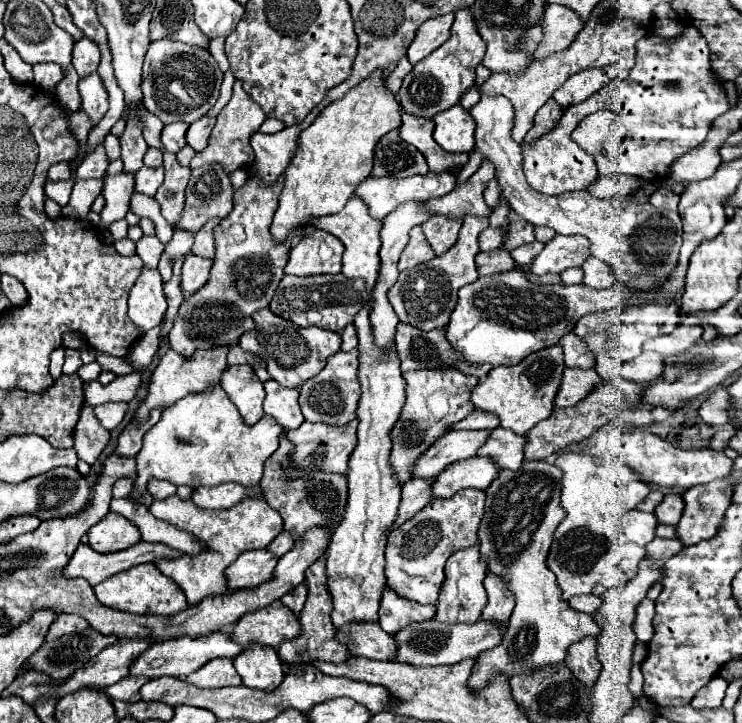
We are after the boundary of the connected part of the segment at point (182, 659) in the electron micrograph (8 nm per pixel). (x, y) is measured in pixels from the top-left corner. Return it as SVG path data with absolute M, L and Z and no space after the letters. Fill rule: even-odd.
M212 633L208 637L178 637L178 639L166 639L166 641L154 641L142 655L138 655L132 665L130 665L130 675L136 677L148 677L148 679L156 679L156 677L188 677L190 673L194 673L196 669L200 669L204 663L208 663L210 659L216 657L236 657L242 651L240 645L232 643L232 639L228 635L222 633Z

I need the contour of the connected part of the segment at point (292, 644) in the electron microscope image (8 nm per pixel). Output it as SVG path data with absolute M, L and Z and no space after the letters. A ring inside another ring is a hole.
M326 551L306 569L306 579L308 587L308 599L304 603L304 609L300 611L300 635L294 639L284 641L284 645L278 647L278 657L286 665L295 663L307 663L310 661L328 661L328 663L344 663L348 657L348 649L336 639L336 629L332 625L330 613L334 609L332 605L332 595L328 591L328 577L326 577Z

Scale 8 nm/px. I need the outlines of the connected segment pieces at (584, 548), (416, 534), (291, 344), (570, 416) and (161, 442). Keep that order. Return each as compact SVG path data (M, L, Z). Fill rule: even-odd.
M564 451L554 463L564 471L560 505L566 511L566 517L554 533L546 563L558 577L562 599L568 601L574 595L586 595L594 585L602 585L606 591L612 587L623 589L626 581L637 574L645 549L636 544L624 546L628 539L624 531L620 533L622 517L642 503L650 493L650 487L642 483L636 473L604 465L598 457L586 453Z
M462 489L448 501L432 501L404 525L388 535L386 585L400 597L422 605L434 605L444 581L444 563L460 547L474 545L484 514L484 491Z
M260 309L254 313L256 327L252 331L246 331L238 345L244 351L252 351L266 363L266 371L274 381L278 381L282 387L300 387L308 379L316 377L330 355L340 351L340 335L328 329L320 327L298 327L292 321L282 319L280 315L274 315L270 309Z
M616 379L616 381L602 381L598 385L594 385L594 389L576 405L568 407L568 409L554 409L552 415L544 421L538 421L526 435L526 447L524 447L524 457L530 459L546 459L552 453L568 447L570 443L578 443L586 437L590 437L596 429L600 429L602 425L614 421L614 419L624 419L626 423L632 423L636 427L644 427L648 423L654 421L654 415L650 409L634 409L634 403L640 399L642 393L642 385L624 381L624 379Z
M218 385L208 393L188 395L172 409L164 409L160 421L144 435L144 445L136 455L134 495L148 491L150 479L164 479L192 489L216 487L222 483L240 483L244 487L258 485L264 461L278 449L282 427L272 417L262 417L254 425L244 425L236 405Z

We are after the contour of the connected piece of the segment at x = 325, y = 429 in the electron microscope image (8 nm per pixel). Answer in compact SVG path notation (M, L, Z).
M354 419L354 421L350 421L350 423L342 425L342 427L304 421L298 429L288 431L288 439L294 443L292 461L298 467L306 467L306 469L316 467L316 469L328 469L328 471L346 473L350 453L356 447L356 427L358 427L358 419Z

